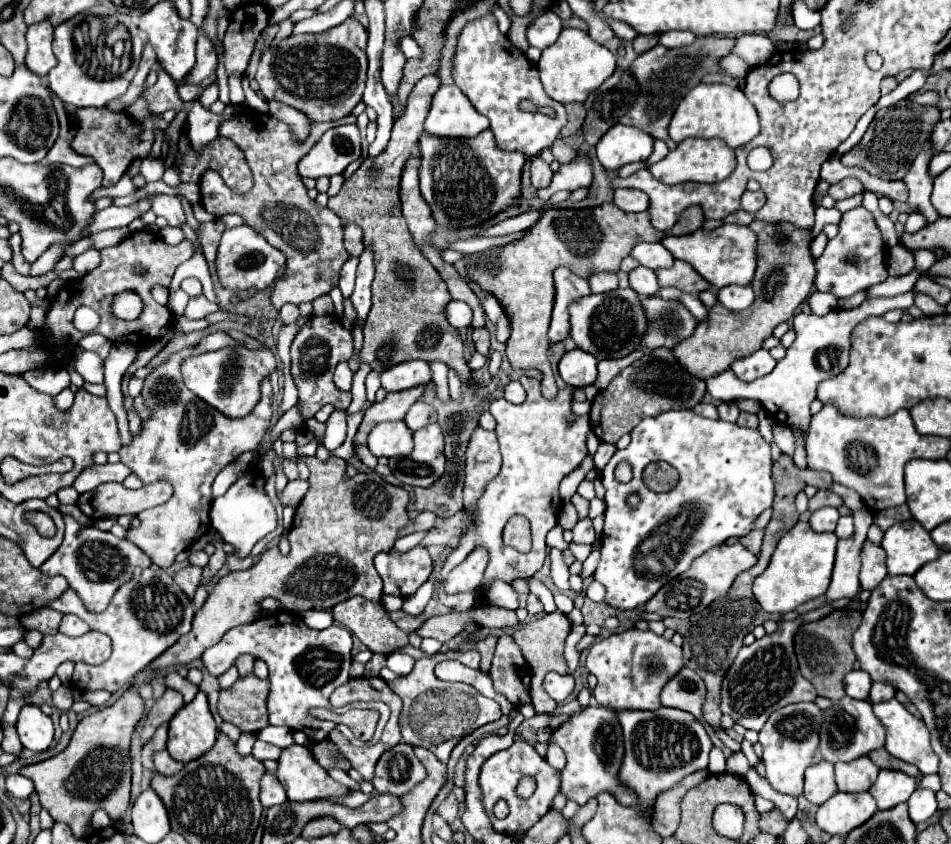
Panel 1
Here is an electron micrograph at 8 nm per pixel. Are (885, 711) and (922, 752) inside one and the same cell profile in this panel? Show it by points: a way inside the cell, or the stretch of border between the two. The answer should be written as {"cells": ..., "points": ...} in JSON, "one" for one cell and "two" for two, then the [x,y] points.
{"cells":"one","points":[[896,709]]}

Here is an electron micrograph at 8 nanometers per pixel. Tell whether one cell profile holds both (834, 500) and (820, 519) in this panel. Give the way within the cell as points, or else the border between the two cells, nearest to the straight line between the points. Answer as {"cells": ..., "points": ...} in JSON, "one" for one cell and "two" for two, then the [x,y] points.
{"cells":"two","points":[[812,513],[815,512],[815,510],[819,510],[819,508],[824,508],[825,506],[832,506],[838,508]]}

